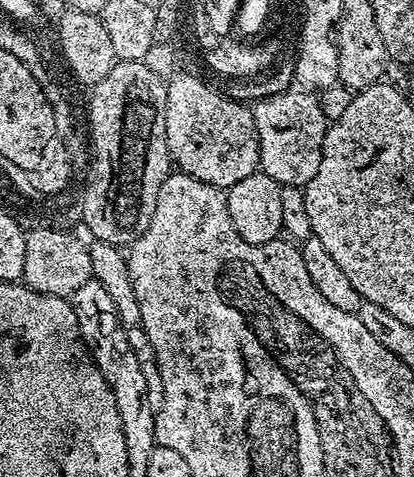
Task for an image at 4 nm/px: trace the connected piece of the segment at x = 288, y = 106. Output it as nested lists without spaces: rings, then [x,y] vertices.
[[[305,89],[281,91],[267,99],[259,99],[253,104],[254,124],[258,134],[258,158],[260,169],[272,181],[281,187],[296,185],[305,188],[312,177],[316,177],[316,169],[320,169],[320,157],[328,121],[324,117],[324,109],[320,109],[317,94]]]

